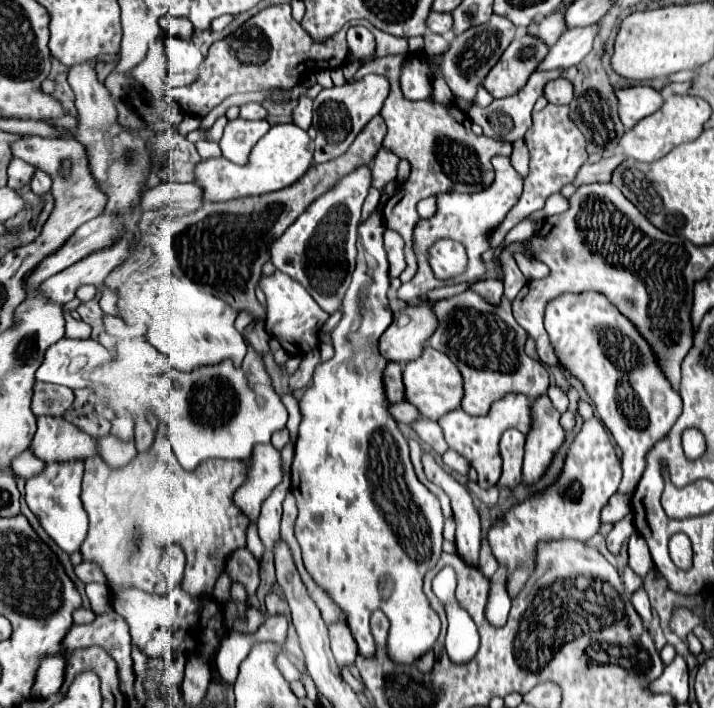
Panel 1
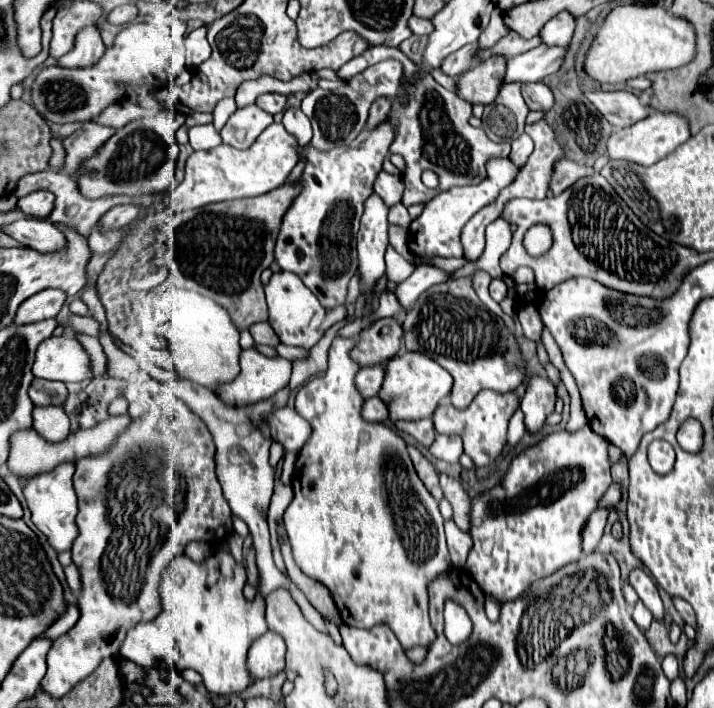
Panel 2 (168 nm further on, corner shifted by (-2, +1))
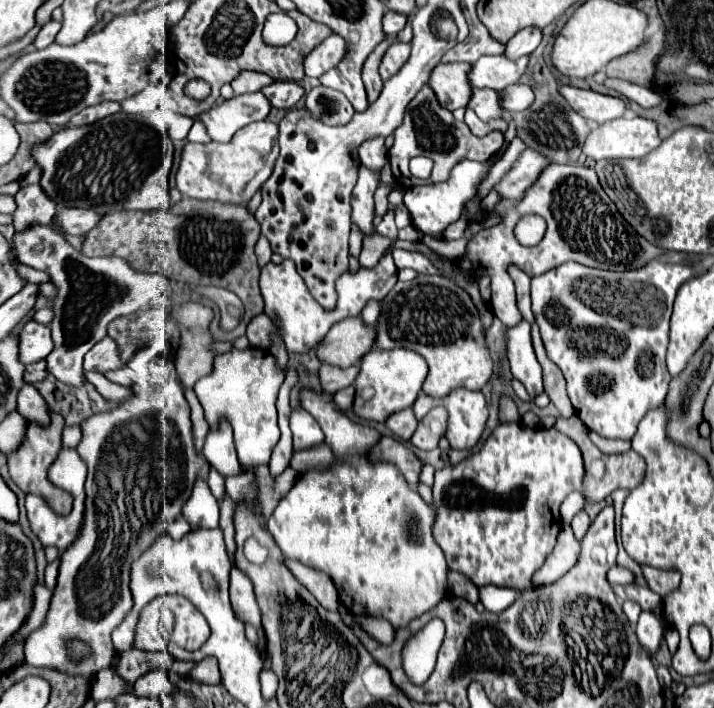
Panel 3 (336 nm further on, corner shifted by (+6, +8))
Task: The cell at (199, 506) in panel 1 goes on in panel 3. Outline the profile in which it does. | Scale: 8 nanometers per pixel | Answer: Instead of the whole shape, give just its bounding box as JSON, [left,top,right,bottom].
[24,371,208,677]

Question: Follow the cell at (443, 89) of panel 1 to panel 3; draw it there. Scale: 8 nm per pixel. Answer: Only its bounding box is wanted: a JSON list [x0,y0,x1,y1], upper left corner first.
[442,11,504,63]

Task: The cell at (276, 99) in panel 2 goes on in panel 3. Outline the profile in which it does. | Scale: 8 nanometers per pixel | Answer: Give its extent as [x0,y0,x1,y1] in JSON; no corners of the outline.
[262,81,306,109]

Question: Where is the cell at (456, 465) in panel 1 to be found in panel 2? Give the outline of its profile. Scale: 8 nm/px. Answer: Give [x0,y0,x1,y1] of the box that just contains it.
[430,436,464,464]

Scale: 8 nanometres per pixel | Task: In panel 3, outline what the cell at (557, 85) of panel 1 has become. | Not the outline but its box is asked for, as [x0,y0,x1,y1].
[500,83,534,113]

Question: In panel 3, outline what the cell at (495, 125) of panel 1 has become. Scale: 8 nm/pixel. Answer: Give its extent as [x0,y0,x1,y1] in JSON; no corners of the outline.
[466,89,502,121]

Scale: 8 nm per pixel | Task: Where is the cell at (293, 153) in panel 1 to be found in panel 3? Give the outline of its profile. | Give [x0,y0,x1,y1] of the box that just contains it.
[176,121,278,205]

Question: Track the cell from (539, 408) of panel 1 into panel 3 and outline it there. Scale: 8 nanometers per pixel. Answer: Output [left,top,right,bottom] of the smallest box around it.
[504,319,542,397]

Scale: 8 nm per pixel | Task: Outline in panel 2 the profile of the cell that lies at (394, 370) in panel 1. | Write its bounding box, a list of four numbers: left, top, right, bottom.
[356,364,384,398]

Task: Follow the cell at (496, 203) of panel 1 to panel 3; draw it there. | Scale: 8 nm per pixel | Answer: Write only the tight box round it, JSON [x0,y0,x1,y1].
[404,161,488,237]

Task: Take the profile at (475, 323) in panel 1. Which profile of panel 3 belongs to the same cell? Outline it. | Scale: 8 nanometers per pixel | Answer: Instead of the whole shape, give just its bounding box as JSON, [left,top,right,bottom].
[374,275,492,397]

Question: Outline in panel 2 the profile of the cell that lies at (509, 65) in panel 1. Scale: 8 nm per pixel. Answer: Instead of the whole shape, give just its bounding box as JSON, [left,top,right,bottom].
[458,56,504,104]

